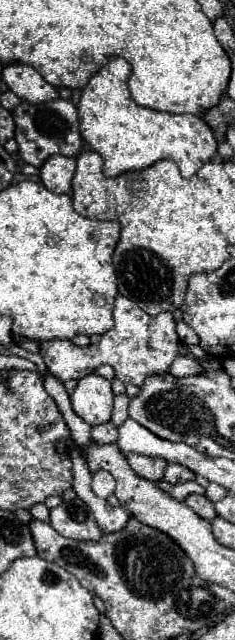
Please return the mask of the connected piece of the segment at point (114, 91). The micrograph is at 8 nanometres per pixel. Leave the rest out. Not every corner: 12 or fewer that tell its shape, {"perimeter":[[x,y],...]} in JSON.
{"perimeter":[[112,58],[81,92],[82,138],[118,176],[170,158],[184,178],[216,154],[210,126],[130,98]]}

